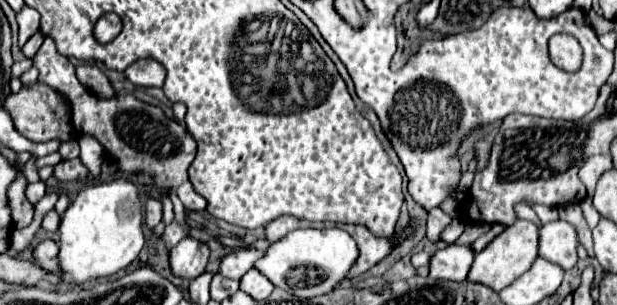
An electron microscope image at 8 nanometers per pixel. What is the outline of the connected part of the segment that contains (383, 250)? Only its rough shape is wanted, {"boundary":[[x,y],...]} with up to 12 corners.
{"boundary":[[339,224],[361,252],[349,278],[365,274],[395,248],[395,234],[379,238],[359,224]]}

